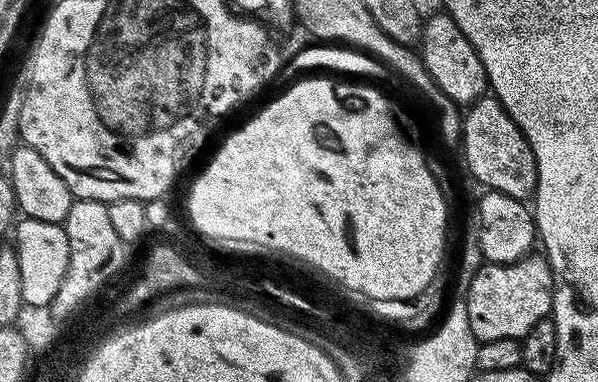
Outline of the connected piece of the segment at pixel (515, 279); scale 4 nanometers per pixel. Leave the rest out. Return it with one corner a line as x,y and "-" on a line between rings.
528,255
508,265
484,264
469,283
465,296
469,327
476,341
524,338
528,331
551,312
553,275
546,256

